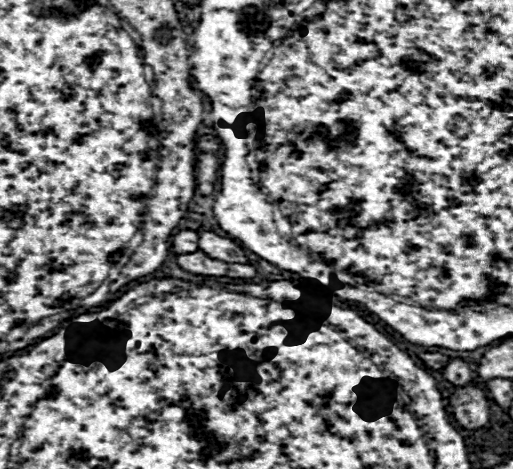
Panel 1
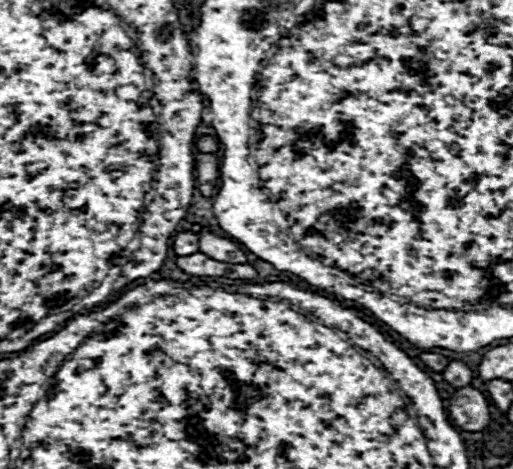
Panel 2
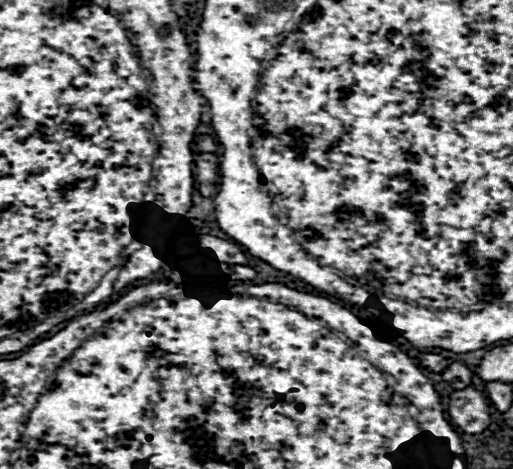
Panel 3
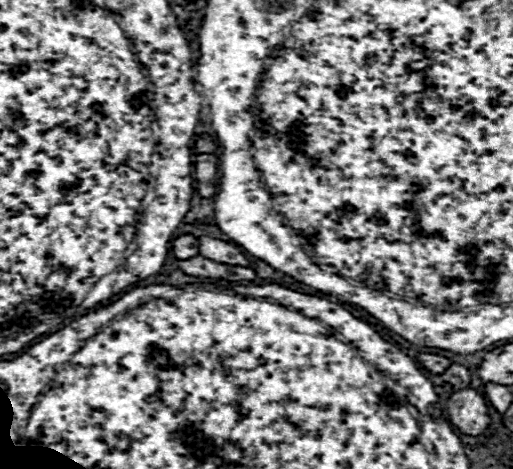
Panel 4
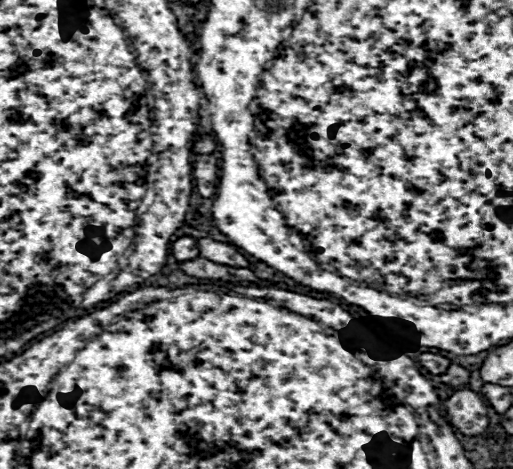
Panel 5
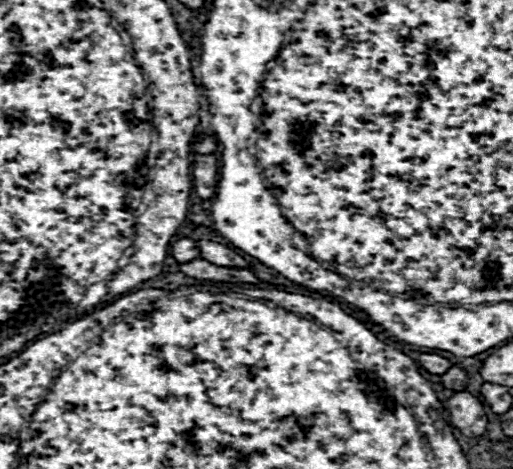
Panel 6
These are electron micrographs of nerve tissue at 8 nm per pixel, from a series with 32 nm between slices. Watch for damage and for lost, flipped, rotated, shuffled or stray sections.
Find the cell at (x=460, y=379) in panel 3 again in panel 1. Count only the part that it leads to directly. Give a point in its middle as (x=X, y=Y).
(x=458, y=373)

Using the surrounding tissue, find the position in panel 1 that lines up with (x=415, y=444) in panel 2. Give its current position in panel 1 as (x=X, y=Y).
(x=415, y=444)

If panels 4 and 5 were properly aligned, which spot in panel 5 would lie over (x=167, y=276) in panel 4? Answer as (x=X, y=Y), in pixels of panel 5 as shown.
(x=167, y=276)

